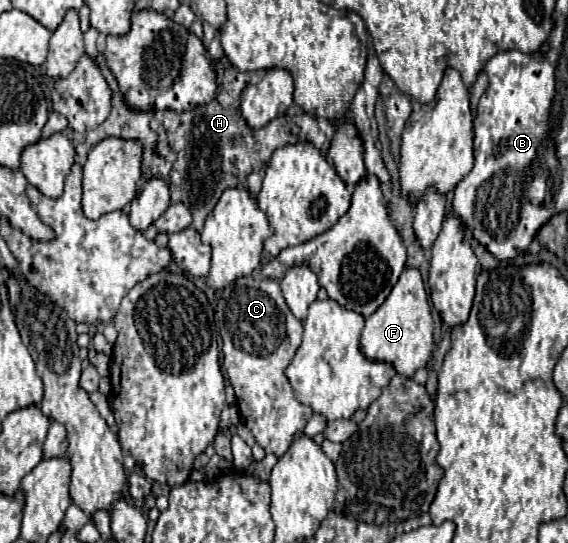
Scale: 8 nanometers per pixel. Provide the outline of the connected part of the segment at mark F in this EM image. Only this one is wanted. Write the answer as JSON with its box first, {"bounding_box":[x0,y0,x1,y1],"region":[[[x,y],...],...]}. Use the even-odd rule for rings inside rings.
{"bounding_box":[362,268,434,376],"region":[[[406,268],[400,274],[400,280],[392,288],[390,296],[384,304],[366,318],[366,326],[362,332],[362,352],[370,360],[384,360],[394,364],[394,368],[404,374],[412,376],[418,368],[424,368],[434,350],[434,320],[430,312],[430,302],[424,290],[424,282],[418,268]]]}

